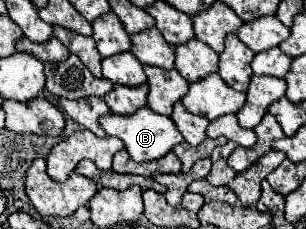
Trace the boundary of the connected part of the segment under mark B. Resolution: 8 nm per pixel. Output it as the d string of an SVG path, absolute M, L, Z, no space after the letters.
M149 106L139 108L133 116L127 118L119 118L117 114L105 114L101 118L101 126L109 136L121 138L125 142L125 150L129 152L129 156L135 162L147 162L147 160L159 160L163 158L167 152L173 150L173 146L181 144L185 138L181 136L181 132L177 130L175 122L169 116L161 116L155 114Z

